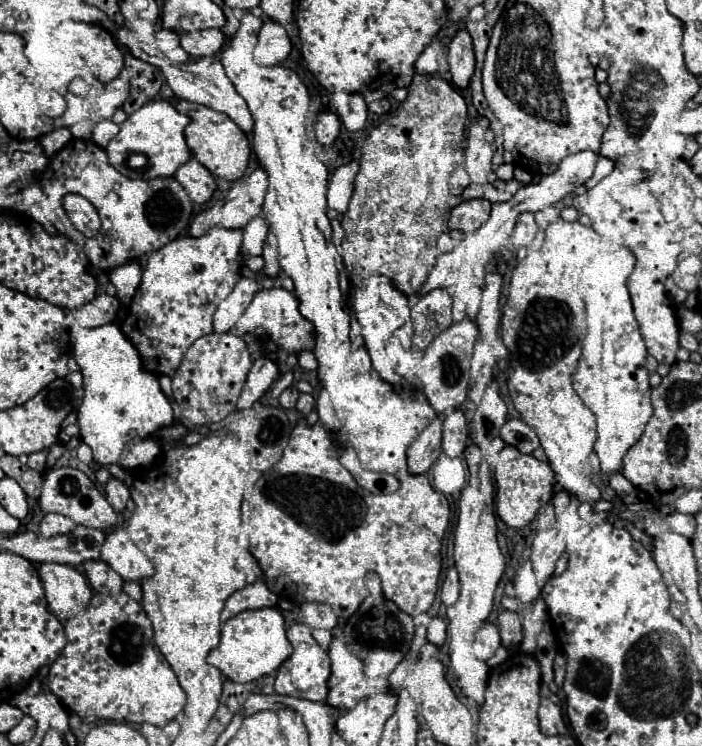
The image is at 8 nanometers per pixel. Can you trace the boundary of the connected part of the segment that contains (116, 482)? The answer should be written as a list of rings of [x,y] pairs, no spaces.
[[[111,477],[111,479],[105,483],[105,497],[107,497],[107,501],[109,501],[117,511],[121,511],[121,509],[127,505],[129,497],[131,497],[129,485],[123,483],[121,479]]]

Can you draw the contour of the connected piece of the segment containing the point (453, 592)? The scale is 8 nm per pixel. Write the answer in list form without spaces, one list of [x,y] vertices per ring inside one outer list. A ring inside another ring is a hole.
[[[449,569],[447,577],[441,585],[441,601],[445,605],[453,605],[457,599],[459,599],[459,577],[457,577],[455,569]]]

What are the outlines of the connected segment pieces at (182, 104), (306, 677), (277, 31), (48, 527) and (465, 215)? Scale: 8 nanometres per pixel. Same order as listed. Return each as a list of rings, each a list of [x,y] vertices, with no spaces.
[[[179,99],[175,103],[177,111],[187,115],[191,119],[191,123],[187,125],[185,129],[185,141],[187,141],[187,147],[191,149],[193,157],[205,165],[213,175],[217,177],[223,177],[223,179],[229,179],[229,181],[235,181],[235,179],[241,179],[245,167],[247,167],[247,161],[249,161],[249,141],[245,145],[245,133],[223,113],[219,111],[213,111],[205,105],[195,105],[191,101],[183,101]]]
[[[295,623],[287,629],[287,639],[293,645],[293,655],[283,663],[283,667],[277,669],[275,677],[275,691],[279,695],[291,695],[301,697],[309,701],[325,701],[327,699],[327,679],[329,679],[329,655],[325,649],[317,645],[317,641],[311,635],[311,627],[305,623]]]
[[[267,19],[259,31],[259,41],[253,51],[253,59],[261,65],[277,65],[291,53],[291,39],[281,23]]]
[[[47,513],[43,517],[39,529],[41,529],[41,537],[49,539],[49,537],[55,537],[55,535],[71,533],[75,529],[75,521],[65,517],[65,515],[59,515],[59,513]]]
[[[465,199],[453,207],[449,215],[449,227],[463,233],[473,233],[489,219],[489,213],[491,203],[487,199]]]

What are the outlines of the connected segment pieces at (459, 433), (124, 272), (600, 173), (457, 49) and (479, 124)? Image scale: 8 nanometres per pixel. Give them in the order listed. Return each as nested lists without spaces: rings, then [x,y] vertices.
[[[455,411],[443,419],[443,451],[449,457],[461,457],[469,443],[469,425],[463,411]]]
[[[137,259],[129,261],[125,265],[119,265],[109,273],[109,281],[115,285],[117,296],[123,303],[122,308],[129,305],[131,297],[137,292],[141,282],[141,275],[143,275],[143,269],[141,269]]]
[[[599,159],[597,161],[597,165],[595,165],[595,173],[593,173],[593,177],[585,183],[585,187],[593,187],[599,179],[603,179],[603,177],[607,177],[609,173],[611,173],[611,169],[613,169],[613,161],[611,159]]]
[[[465,29],[457,31],[457,35],[453,37],[447,61],[449,61],[449,71],[453,75],[453,83],[457,87],[467,87],[475,71],[475,53],[473,53],[471,35]]]
[[[479,115],[477,121],[471,123],[469,135],[467,135],[467,149],[465,149],[465,169],[473,183],[487,185],[495,179],[495,173],[491,171],[491,159],[493,149],[491,143],[485,139],[485,133],[489,129],[487,117]]]

